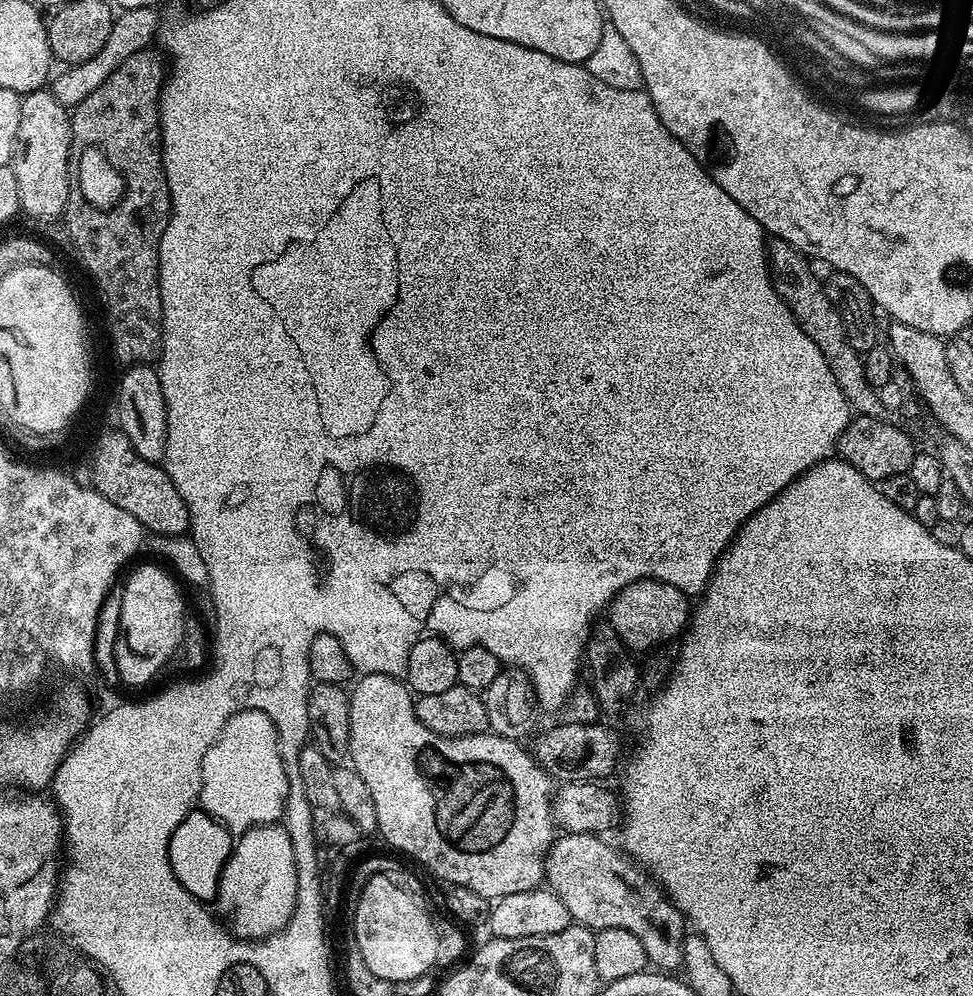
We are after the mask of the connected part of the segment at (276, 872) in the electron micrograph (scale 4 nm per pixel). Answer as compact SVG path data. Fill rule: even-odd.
M262 824L244 832L235 843L220 875L217 903L230 916L231 931L239 939L264 939L288 924L296 905L297 866L293 844L280 824Z

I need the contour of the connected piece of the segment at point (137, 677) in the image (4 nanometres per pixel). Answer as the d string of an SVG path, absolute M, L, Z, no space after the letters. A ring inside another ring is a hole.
M144 564L134 569L123 585L122 618L114 658L118 662L120 684L140 688L150 683L163 670L164 664L166 668L183 640L184 596L180 593L177 577L171 571L163 572L156 564Z

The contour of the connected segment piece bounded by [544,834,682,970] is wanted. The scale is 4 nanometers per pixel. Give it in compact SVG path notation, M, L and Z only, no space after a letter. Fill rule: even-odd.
M564 834L558 842L553 843L552 851L544 859L544 874L551 891L562 898L562 906L570 910L575 923L596 930L630 930L642 942L642 950L646 950L649 961L657 969L679 969L682 943L680 912L665 893L658 890L647 875L642 874L635 860L626 858L618 848L616 852L612 844L600 844L600 840L601 837L596 834Z

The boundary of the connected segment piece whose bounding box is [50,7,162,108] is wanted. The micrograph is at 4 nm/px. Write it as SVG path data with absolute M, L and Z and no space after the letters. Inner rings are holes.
M134 7L123 9L112 21L110 35L106 38L106 43L99 50L98 54L88 59L84 63L71 65L62 74L56 75L51 81L50 88L53 93L56 93L57 100L60 105L73 108L85 101L86 98L98 90L102 86L102 82L106 80L122 64L126 59L133 54L145 51L155 34L159 33L162 26L160 20L160 10L157 7Z

